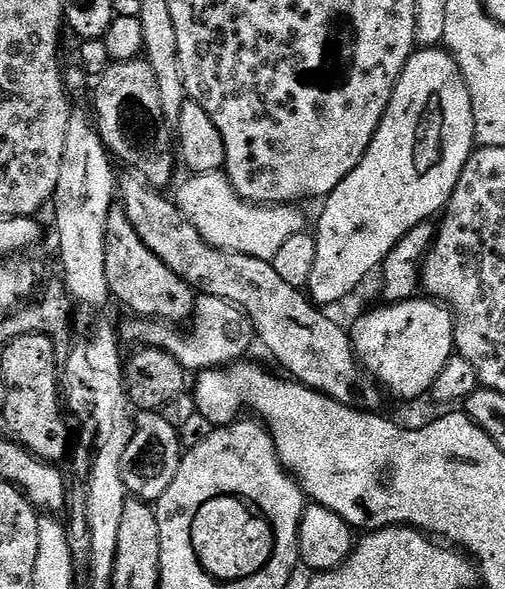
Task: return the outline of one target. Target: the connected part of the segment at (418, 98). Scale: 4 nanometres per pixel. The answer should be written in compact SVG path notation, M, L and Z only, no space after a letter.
M440 46L414 50L413 54L409 56L403 73L398 77L397 84L393 86L393 96L387 105L385 116L381 118L379 129L375 133L367 153L361 158L361 163L324 200L325 208L321 211L321 220L317 223L317 231L315 230L317 260L315 261L315 269L311 269L311 281L307 288L313 302L318 305L326 305L325 303L337 303L340 299L347 298L376 267L378 270L384 264L385 258L391 253L391 249L395 249L395 245L399 245L402 237L407 233L411 233L411 229L415 229L415 225L428 223L434 218L433 214L436 216L438 213L444 212L449 198L451 198L453 191L457 187L459 177L467 165L467 161L473 156L476 141L475 113L471 103L471 93L467 89L465 77L459 69L457 60L449 54L448 50L442 49Z

